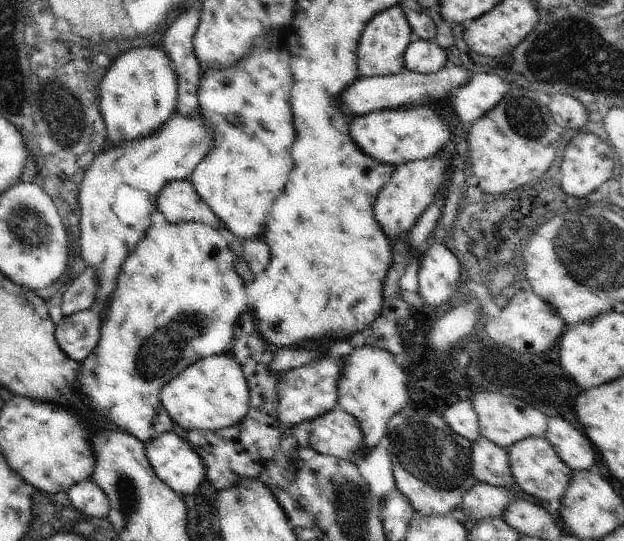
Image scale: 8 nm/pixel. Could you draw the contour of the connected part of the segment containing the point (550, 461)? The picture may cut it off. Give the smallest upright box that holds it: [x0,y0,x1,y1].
[508,436,572,501]

